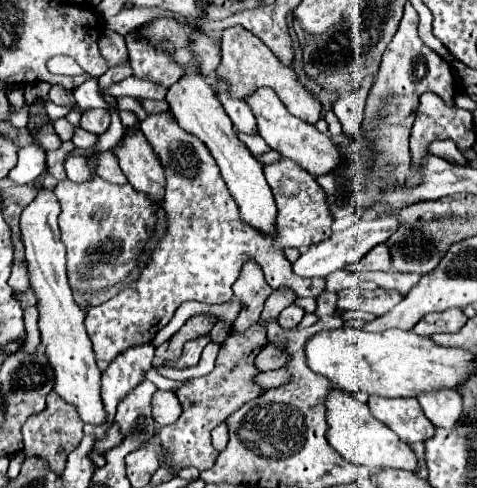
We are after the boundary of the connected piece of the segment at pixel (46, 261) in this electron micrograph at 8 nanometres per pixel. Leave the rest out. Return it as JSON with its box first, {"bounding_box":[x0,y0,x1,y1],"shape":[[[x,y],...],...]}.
{"bounding_box":[20,188,106,426],"shape":[[[42,188],[40,194],[34,198],[34,202],[30,202],[30,206],[22,212],[22,220],[20,220],[30,284],[38,298],[38,310],[40,310],[38,326],[42,332],[42,346],[46,356],[50,358],[50,364],[54,366],[54,374],[56,374],[54,392],[58,392],[60,398],[66,398],[66,402],[78,410],[84,424],[102,426],[106,424],[106,410],[100,396],[102,370],[98,370],[96,366],[90,338],[84,330],[84,312],[74,302],[72,290],[68,286],[66,248],[60,240],[58,216],[60,216],[60,206],[54,192]]]}

